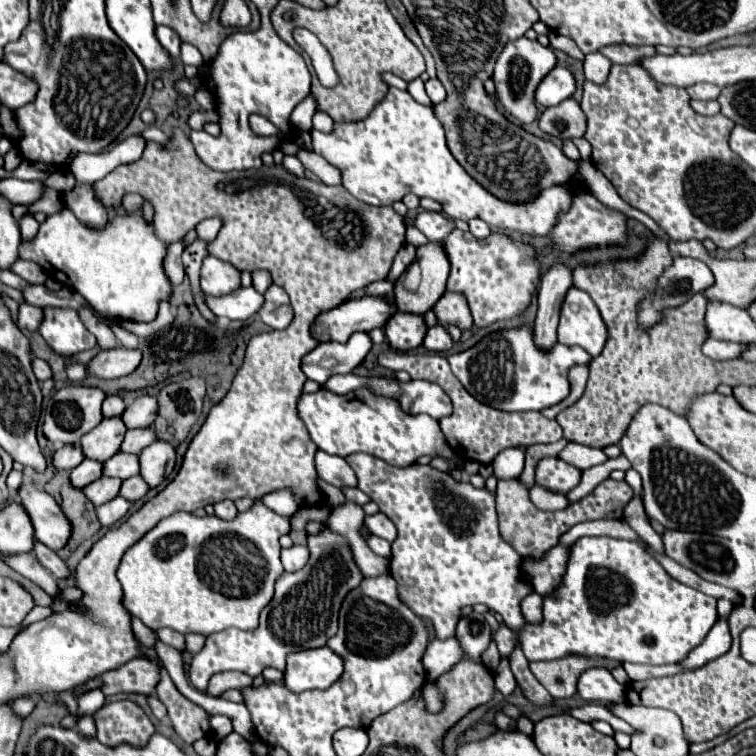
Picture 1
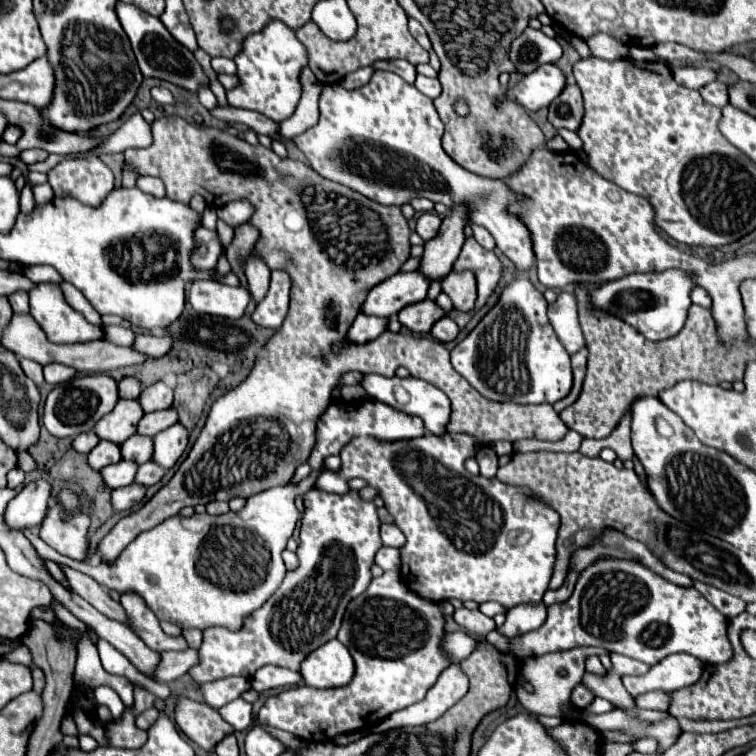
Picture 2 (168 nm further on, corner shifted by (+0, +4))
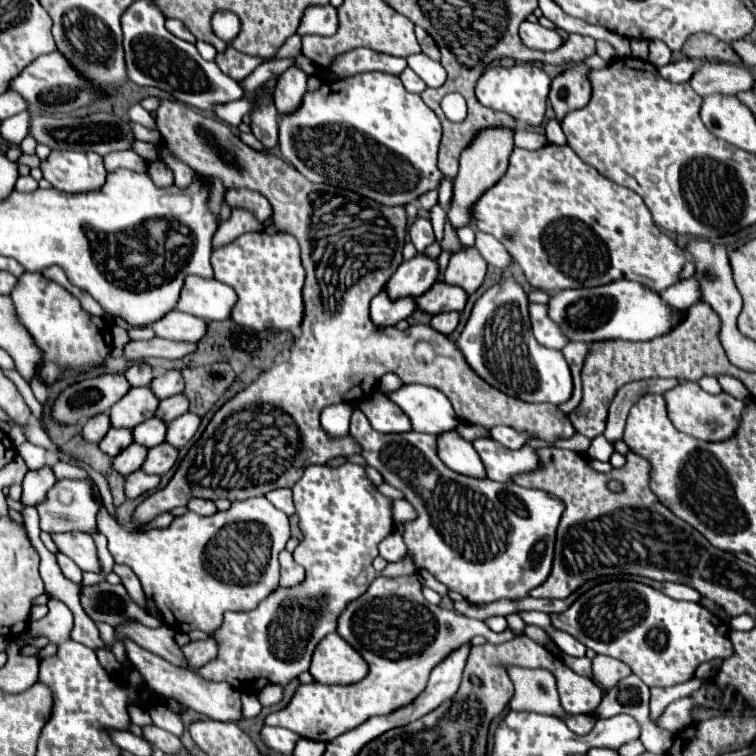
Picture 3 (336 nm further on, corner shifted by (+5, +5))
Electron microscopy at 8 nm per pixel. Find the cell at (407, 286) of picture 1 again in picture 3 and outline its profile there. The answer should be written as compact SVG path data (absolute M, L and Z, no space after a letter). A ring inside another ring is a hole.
M487 127L485 131L479 131L473 137L473 143L469 147L465 147L459 161L459 175L453 179L453 201L449 211L449 221L455 229L471 223L469 209L483 195L483 191L493 187L505 175L511 151L513 151L513 129L507 127L491 127L491 129Z

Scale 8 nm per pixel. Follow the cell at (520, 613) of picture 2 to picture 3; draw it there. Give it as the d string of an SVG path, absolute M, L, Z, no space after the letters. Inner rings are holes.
M379 575L369 585L367 593L363 593L361 597L357 597L355 601L351 601L345 607L345 611L339 617L337 633L347 643L351 643L355 647L355 651L359 651L365 657L365 661L369 663L369 675L363 681L353 683L353 685L323 685L317 681L313 681L309 685L299 685L291 703L281 711L271 713L265 719L265 725L279 725L279 727L285 727L285 729L299 733L305 739L329 743L335 737L359 727L369 717L387 715L391 711L411 703L417 695L423 693L431 669L437 663L441 663L445 659L445 655L449 655L453 649L461 647L463 643L471 641L475 635L483 635L489 643L505 643L505 641L511 641L515 637L511 633L511 629L507 629L503 633L493 633L483 621L469 619L457 611L447 611L439 605L431 605L421 593L421 583L419 583L417 575L409 575L409 577L383 577L383 575Z

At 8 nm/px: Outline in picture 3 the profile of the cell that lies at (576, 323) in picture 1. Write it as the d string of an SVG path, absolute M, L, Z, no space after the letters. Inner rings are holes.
M539 303L529 305L529 317L531 317L533 335L543 347L563 349L569 343L567 337L561 333L561 329L549 319L545 305L539 305Z

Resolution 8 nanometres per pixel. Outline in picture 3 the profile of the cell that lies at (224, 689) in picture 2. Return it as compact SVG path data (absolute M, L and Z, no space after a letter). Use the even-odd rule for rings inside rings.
M125 639L125 651L127 651L127 659L141 673L141 677L149 683L149 687L153 687L163 697L171 697L171 699L179 701L181 705L191 707L193 711L203 713L203 715L207 715L209 719L215 719L215 721L235 721L237 723L237 721L243 719L239 693L229 683L213 683L213 681L201 679L199 673L181 669L181 667L173 667L171 663L165 663L165 659L161 659L161 657L153 655L151 651L139 647L131 639Z

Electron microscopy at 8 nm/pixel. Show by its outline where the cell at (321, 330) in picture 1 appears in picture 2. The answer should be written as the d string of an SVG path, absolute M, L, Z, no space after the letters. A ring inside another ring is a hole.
M398 272L388 280L376 284L368 298L362 302L360 312L366 316L382 316L390 318L400 312L404 306L420 302L426 298L428 280L418 272Z

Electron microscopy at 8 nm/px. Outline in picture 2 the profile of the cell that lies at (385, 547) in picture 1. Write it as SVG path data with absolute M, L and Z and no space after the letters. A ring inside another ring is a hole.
M382 546L376 552L376 564L380 568L384 568L384 570L398 570L398 566L400 566L400 550Z

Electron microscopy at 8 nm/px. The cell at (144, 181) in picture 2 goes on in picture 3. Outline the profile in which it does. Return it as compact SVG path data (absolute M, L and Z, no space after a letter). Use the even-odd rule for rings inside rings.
M159 159L151 161L149 175L151 175L151 179L155 179L157 185L163 185L163 187L173 185L173 171L163 161L159 161Z

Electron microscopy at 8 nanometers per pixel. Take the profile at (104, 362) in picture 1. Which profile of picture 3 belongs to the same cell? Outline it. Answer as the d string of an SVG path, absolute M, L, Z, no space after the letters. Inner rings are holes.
M169 311L165 319L153 325L157 337L171 339L171 341L191 341L191 343L197 343L201 335L205 335L205 327L207 327L205 319L181 311Z

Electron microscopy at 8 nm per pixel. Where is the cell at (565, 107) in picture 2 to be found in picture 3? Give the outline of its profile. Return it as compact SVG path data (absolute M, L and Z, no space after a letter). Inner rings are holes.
M575 63L573 67L559 73L551 83L551 105L555 109L557 119L561 121L569 111L581 109L591 99L591 83L589 83L589 67L585 63Z

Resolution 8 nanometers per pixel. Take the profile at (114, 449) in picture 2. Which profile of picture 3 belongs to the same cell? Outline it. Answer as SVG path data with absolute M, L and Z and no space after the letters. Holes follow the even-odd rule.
M111 427L109 433L105 435L105 439L101 439L99 447L107 455L115 457L123 449L127 449L131 443L133 443L133 429L117 429L117 427Z

